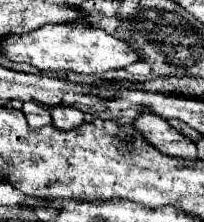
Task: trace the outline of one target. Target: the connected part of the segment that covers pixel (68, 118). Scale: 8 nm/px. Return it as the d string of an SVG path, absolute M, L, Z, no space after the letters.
M55 107L51 109L51 115L53 115L53 125L63 131L75 129L85 123L83 113L79 113L79 109L73 109L73 107Z

